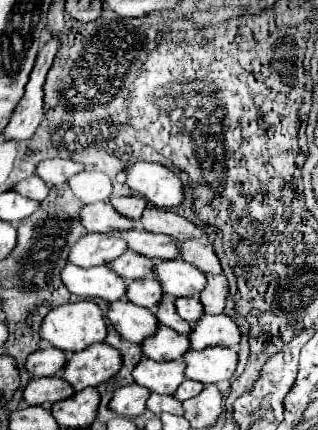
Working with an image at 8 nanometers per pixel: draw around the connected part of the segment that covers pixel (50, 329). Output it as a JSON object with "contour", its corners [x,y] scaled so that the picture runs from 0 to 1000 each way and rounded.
{"contour":[[[296,700],[208,705],[164,719],[126,760],[126,784],[201,821],[245,821],[333,788],[333,742]]]}

